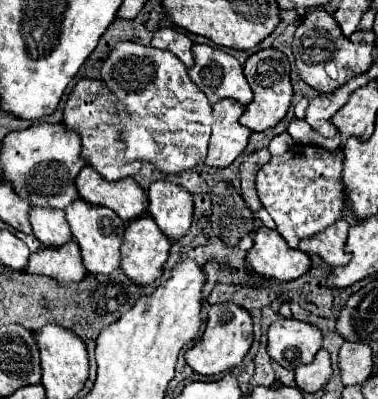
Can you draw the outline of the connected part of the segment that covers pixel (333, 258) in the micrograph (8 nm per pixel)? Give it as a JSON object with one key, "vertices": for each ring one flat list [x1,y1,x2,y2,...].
{"vertices":[[339,219,325,231,321,231,313,237,301,239,299,251,315,253,323,261,327,261,331,267,341,267,351,257,343,251,343,243,347,241,347,231,349,231,349,223,345,219]]}

